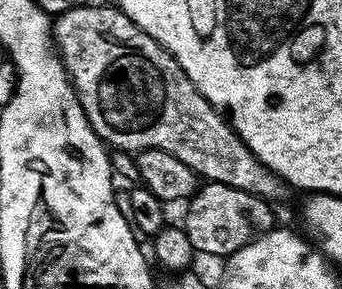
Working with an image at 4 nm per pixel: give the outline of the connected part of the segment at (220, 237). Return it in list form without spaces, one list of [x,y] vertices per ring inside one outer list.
[[[209,181],[200,184],[190,201],[186,202],[187,214],[181,220],[181,228],[189,235],[189,243],[193,243],[196,254],[207,257],[232,257],[241,247],[253,243],[270,229],[276,228],[275,213],[270,204],[262,201],[249,191],[241,191],[237,187],[229,187],[225,183]]]

